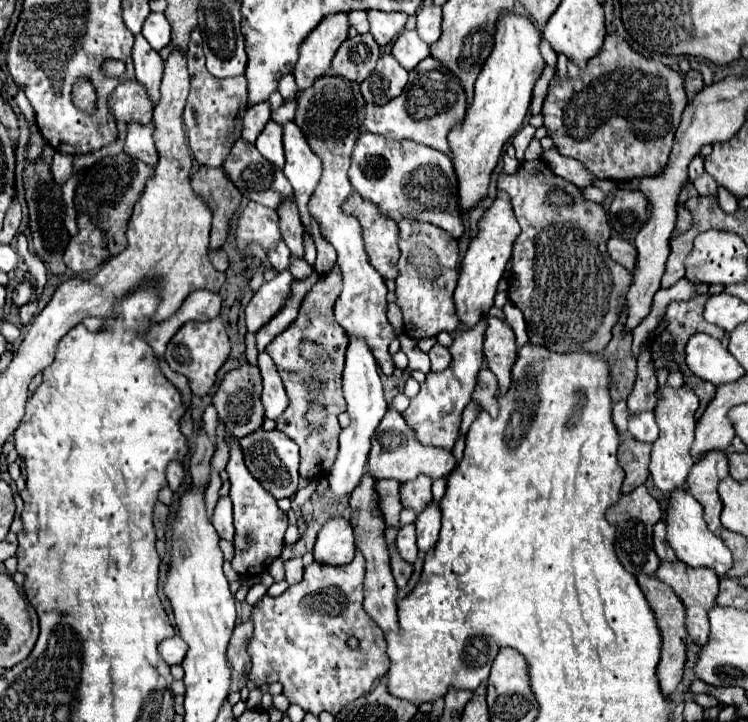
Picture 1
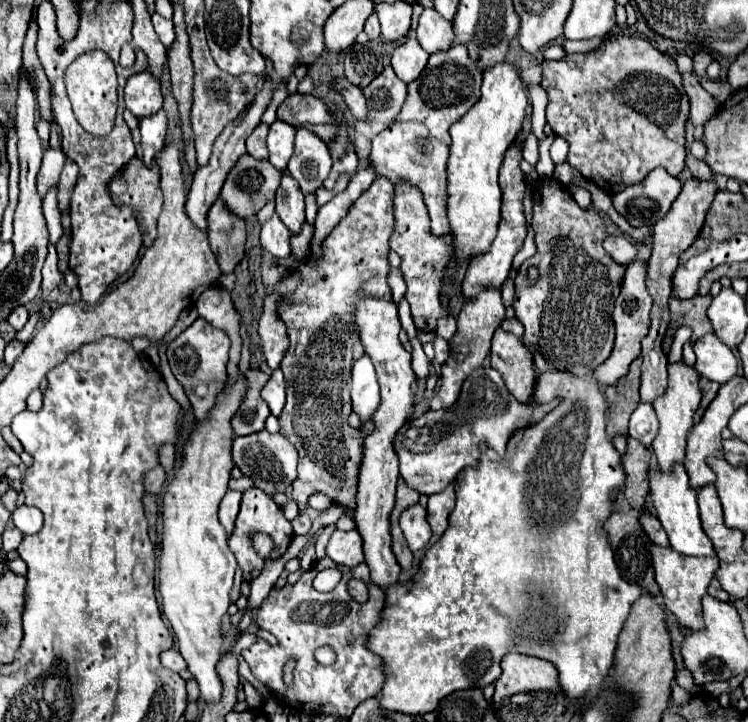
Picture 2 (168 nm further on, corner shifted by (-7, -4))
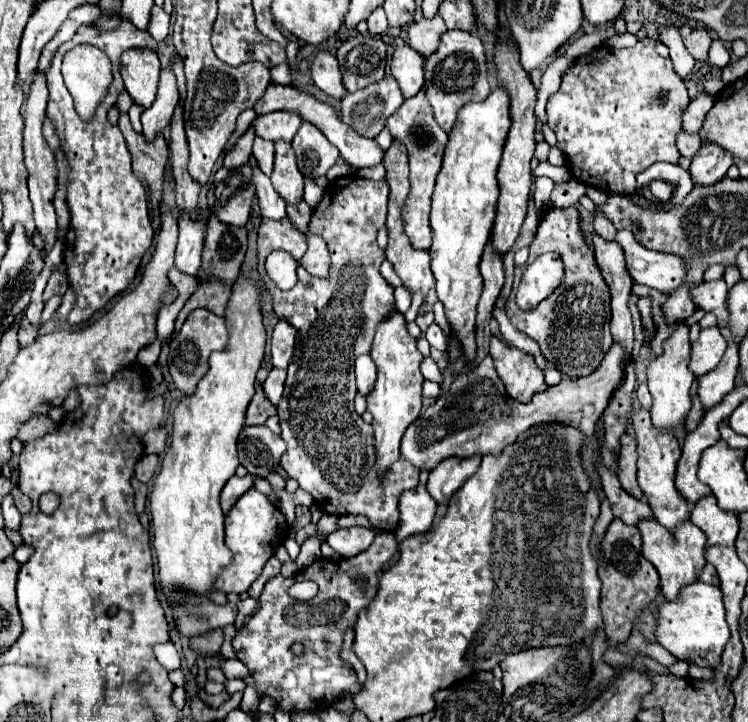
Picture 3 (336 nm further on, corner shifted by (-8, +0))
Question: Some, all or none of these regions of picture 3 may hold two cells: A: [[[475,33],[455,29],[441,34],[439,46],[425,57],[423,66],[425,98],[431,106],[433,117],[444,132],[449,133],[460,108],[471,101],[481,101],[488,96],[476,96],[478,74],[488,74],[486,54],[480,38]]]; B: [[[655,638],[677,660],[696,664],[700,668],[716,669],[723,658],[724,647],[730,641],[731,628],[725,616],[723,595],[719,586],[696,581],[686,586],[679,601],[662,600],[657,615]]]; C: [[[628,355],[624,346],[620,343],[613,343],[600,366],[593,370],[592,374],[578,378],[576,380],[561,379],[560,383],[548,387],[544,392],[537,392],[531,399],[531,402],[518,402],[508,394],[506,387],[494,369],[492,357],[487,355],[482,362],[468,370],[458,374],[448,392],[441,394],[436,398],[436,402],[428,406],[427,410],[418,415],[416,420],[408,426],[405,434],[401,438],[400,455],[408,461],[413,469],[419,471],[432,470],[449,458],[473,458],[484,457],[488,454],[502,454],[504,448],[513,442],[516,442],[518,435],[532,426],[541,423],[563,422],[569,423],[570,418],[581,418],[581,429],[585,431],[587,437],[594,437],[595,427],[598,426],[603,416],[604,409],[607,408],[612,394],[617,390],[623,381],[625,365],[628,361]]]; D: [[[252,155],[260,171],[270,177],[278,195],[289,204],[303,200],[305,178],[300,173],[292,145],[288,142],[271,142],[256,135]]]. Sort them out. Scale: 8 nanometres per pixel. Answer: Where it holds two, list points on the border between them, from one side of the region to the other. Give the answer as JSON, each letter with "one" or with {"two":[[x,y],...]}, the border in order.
{"A":"one","B":"one","C":"one","D":{"two":[[275,143],[272,171],[268,176]]}}

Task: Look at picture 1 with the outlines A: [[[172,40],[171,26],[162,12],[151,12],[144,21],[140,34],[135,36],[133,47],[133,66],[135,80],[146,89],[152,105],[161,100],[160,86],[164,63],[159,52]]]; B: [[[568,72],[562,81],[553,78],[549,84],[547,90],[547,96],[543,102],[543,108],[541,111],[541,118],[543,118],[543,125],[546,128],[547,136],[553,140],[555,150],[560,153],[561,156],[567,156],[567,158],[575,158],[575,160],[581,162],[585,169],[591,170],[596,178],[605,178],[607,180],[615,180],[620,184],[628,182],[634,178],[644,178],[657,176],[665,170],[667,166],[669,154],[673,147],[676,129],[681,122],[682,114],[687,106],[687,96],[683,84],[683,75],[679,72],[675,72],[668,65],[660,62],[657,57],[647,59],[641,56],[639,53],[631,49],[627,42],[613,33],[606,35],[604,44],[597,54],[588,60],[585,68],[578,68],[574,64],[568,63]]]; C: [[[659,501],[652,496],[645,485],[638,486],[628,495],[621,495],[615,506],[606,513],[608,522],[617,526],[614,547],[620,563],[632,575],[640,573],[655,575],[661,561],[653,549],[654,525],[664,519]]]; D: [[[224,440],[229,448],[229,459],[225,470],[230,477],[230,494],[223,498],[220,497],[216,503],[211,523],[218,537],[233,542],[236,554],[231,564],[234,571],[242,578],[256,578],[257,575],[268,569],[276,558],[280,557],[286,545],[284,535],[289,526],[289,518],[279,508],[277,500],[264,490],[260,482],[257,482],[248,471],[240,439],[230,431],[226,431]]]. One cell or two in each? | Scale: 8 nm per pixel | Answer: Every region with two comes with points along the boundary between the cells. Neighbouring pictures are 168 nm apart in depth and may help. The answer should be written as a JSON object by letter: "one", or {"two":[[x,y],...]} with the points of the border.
{"A":{"two":[[141,32],[141,35],[158,53]]},"B":"one","C":"one","D":{"two":[[229,495],[228,497],[232,504],[232,523],[235,532],[233,543]]}}

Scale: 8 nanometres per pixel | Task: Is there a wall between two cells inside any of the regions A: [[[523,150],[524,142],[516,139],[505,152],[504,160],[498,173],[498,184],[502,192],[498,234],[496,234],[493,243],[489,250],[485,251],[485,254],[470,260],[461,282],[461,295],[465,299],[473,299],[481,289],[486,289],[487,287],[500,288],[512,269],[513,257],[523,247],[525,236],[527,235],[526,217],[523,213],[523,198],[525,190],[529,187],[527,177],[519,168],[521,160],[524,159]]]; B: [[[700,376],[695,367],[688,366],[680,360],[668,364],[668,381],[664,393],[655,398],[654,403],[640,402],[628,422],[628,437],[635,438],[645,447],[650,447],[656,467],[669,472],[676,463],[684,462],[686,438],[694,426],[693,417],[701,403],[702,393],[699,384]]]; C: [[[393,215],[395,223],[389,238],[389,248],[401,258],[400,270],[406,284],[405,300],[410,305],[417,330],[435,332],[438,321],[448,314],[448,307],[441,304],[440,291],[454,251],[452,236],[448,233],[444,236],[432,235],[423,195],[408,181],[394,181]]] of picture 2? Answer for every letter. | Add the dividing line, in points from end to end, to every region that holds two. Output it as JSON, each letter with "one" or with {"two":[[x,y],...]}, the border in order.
{"A":"one","B":{"two":[[652,403],[658,427],[652,439],[651,447]]},"C":"one"}

